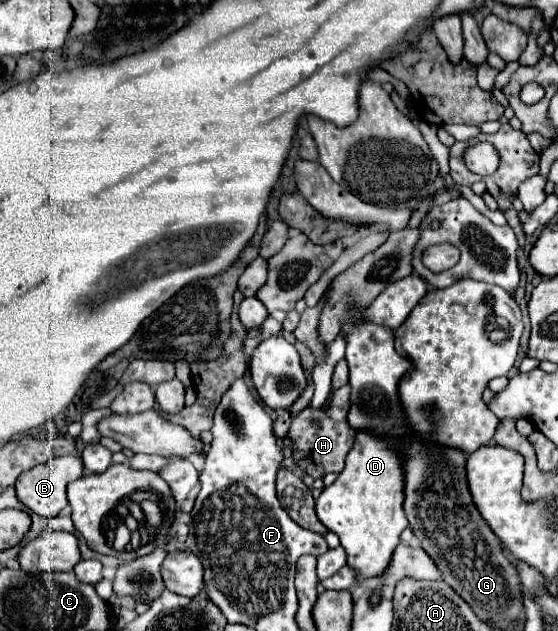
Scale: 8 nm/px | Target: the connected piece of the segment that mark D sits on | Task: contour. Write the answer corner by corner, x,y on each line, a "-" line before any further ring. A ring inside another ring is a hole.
357,430
355,444
347,454
347,466
337,480
327,486
317,498
317,516
335,532
341,546
347,550
347,564
355,566
359,578
383,574
393,550
399,544
399,534
407,528
403,512
405,502
405,470
403,452
389,438

